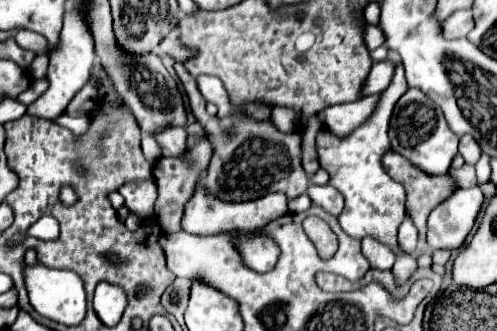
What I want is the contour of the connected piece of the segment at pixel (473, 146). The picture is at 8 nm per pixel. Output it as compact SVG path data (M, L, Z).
M461 136L459 140L459 154L465 158L467 164L477 164L479 156L481 156L481 146L473 140L473 136Z

